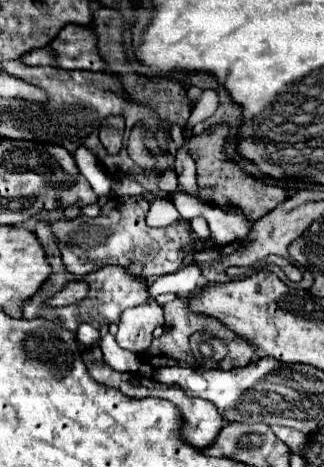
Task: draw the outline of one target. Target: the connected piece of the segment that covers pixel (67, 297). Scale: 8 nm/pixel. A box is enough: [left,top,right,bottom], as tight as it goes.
[44,282,88,308]

